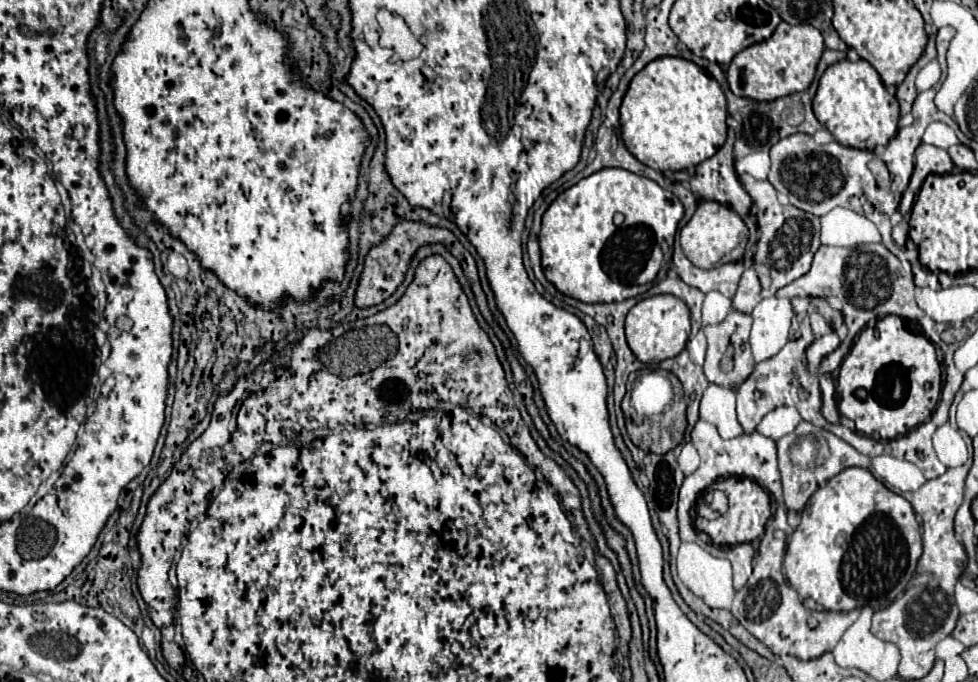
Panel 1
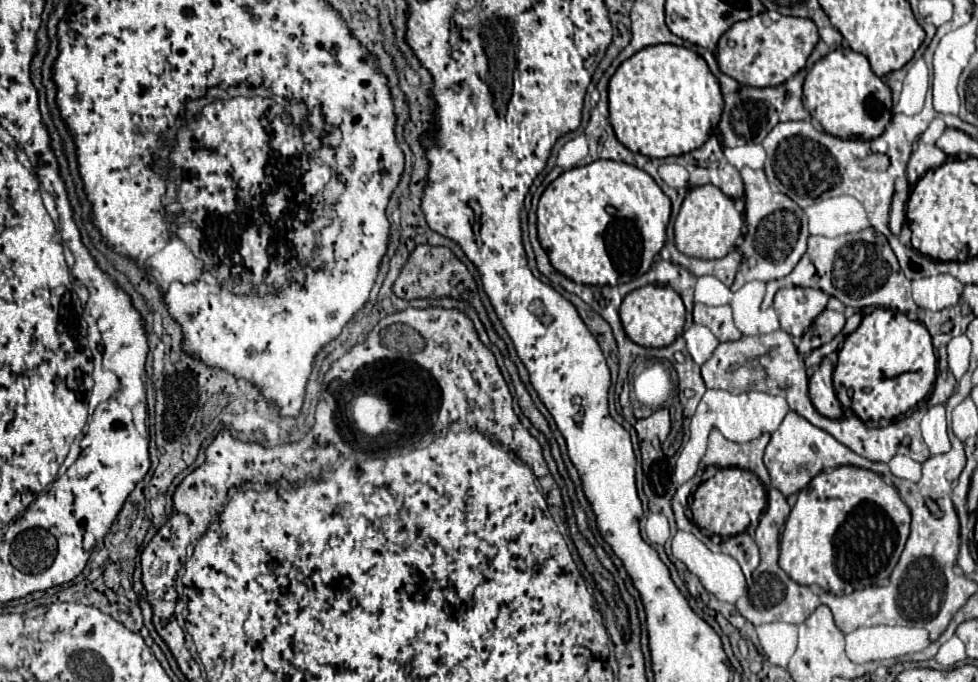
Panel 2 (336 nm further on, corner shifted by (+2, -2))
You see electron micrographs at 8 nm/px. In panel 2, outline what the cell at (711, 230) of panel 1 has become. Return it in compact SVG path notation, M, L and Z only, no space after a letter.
M706 184L688 190L684 204L680 208L680 214L674 222L676 232L676 248L692 258L706 258L706 260L718 260L724 258L728 252L736 248L736 240L742 234L742 214L736 212L734 202L722 194L720 188Z

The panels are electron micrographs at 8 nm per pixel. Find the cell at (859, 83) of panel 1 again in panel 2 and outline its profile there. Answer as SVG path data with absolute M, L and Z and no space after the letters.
M838 48L818 60L804 80L804 108L820 122L824 132L836 138L878 138L892 120L892 92L872 72L864 54Z

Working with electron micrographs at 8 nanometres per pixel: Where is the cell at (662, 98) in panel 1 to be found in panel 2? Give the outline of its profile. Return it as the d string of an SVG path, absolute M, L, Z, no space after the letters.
M658 44L620 64L608 86L608 104L616 138L628 150L648 158L668 158L696 150L708 140L720 122L724 100L702 56L682 46Z

